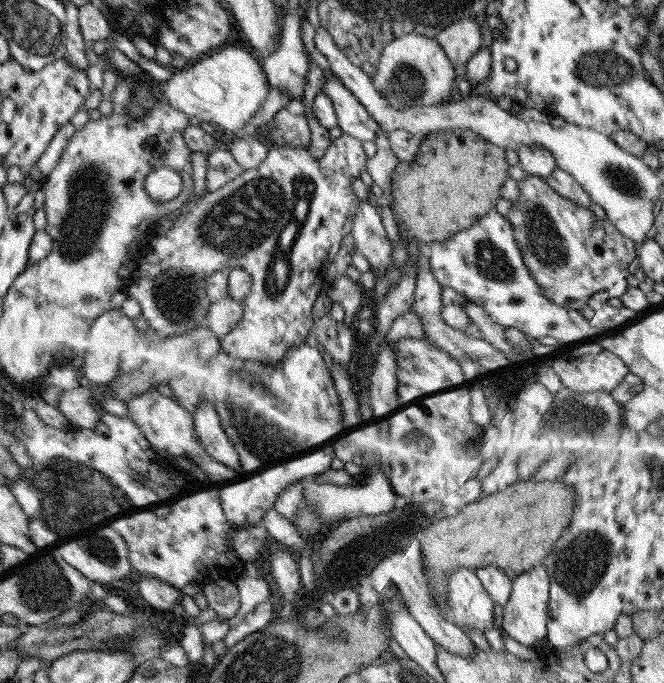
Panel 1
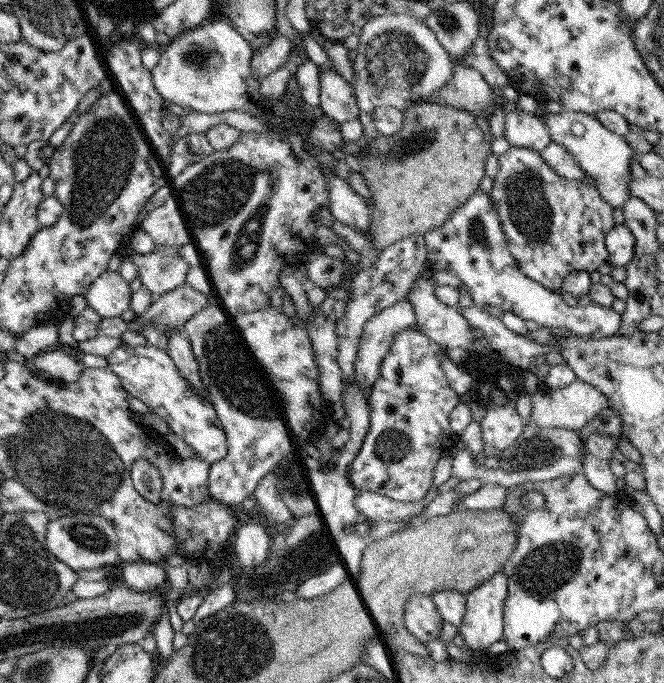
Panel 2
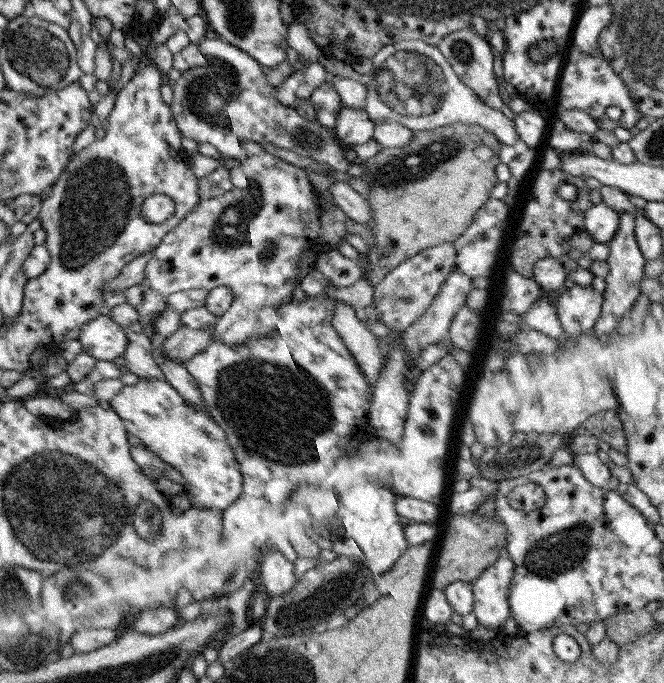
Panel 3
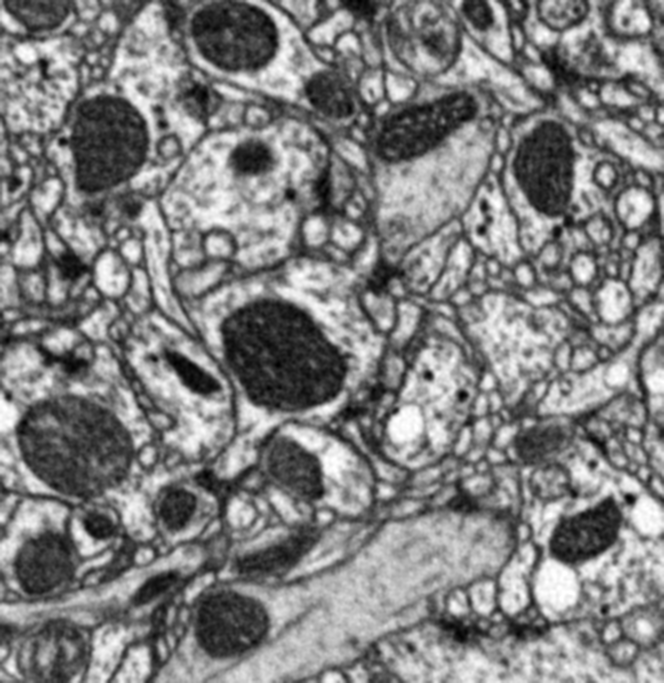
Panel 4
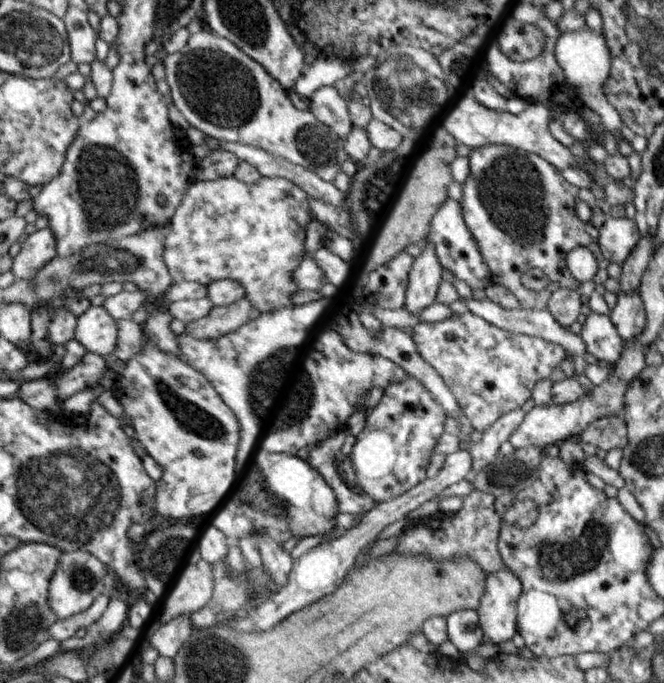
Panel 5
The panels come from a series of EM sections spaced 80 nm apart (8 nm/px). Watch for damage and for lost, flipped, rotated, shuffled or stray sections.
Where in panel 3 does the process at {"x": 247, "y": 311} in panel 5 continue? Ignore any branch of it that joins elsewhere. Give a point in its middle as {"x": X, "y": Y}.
{"x": 187, "y": 343}

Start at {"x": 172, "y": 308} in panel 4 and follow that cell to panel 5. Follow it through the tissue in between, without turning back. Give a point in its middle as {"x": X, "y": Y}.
{"x": 139, "y": 259}

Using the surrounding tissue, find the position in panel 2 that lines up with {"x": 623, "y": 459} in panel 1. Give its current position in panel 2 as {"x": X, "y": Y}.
{"x": 585, "y": 490}

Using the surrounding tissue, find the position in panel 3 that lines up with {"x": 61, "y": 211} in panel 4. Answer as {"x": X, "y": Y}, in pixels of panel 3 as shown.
{"x": 41, "y": 282}

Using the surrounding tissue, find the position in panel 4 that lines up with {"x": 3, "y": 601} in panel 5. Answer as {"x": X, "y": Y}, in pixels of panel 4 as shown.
{"x": 14, "y": 546}

